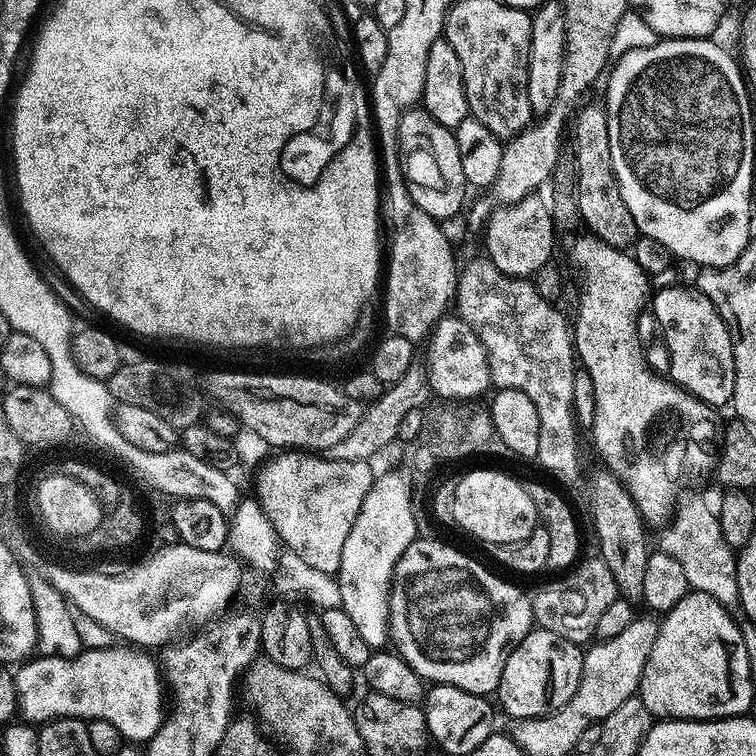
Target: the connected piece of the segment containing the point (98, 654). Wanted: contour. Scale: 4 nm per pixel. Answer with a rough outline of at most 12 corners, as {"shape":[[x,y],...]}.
{"shape":[[147,651],[40,656],[14,672],[25,721],[101,720],[125,741],[166,719]]}

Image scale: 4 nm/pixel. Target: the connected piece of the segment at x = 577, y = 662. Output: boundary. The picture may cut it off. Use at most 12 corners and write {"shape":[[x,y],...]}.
{"shape":[[533,627],[498,689],[512,720],[545,716],[578,690],[581,645]]}

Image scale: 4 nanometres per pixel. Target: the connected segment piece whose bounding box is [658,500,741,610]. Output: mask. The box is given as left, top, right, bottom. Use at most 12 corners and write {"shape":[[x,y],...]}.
{"shape":[[681,503],[659,551],[678,558],[689,589],[732,610],[737,553],[720,517]]}

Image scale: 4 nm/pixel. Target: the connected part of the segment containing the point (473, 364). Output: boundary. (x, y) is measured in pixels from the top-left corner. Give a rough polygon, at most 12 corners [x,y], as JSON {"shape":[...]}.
{"shape":[[456,314],[430,334],[427,385],[441,400],[490,388],[482,342]]}

